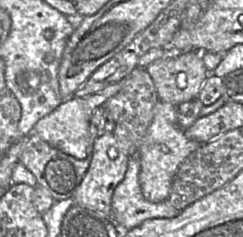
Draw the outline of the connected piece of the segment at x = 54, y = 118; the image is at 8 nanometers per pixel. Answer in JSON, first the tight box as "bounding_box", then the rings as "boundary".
{"bounding_box":[33,78,125,159],"boundary":[[[125,78],[98,93],[85,97],[65,98],[65,100],[54,111],[36,123],[33,134],[38,135],[48,144],[68,155],[77,159],[86,158],[89,142],[89,125],[94,110],[98,107],[103,107],[109,98],[121,90],[124,83]]]}

